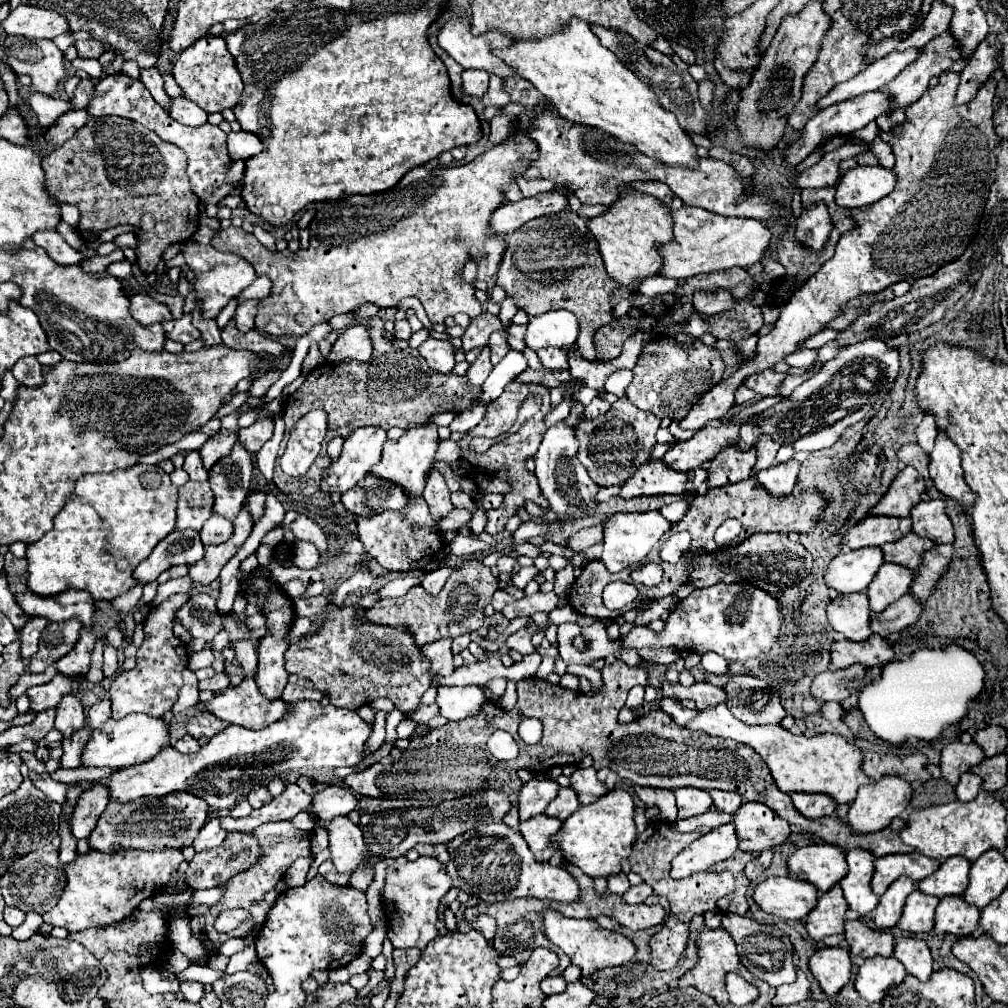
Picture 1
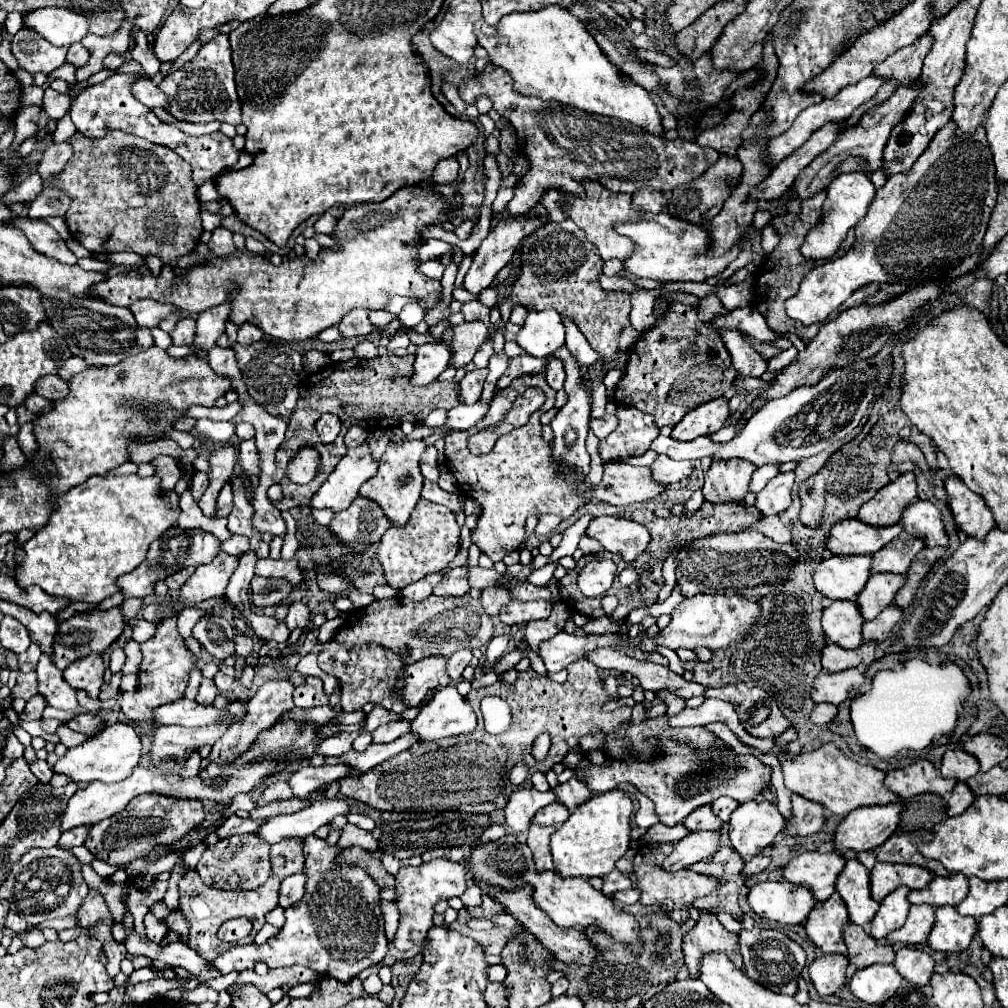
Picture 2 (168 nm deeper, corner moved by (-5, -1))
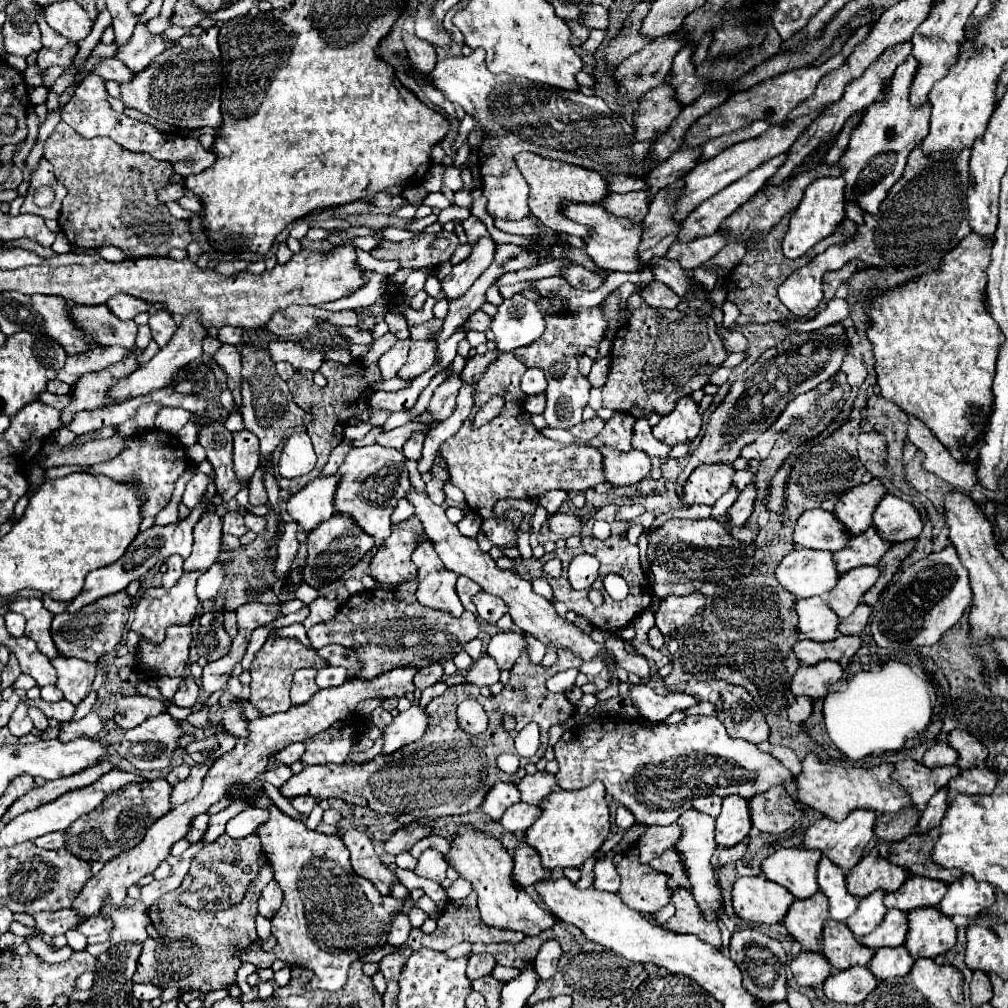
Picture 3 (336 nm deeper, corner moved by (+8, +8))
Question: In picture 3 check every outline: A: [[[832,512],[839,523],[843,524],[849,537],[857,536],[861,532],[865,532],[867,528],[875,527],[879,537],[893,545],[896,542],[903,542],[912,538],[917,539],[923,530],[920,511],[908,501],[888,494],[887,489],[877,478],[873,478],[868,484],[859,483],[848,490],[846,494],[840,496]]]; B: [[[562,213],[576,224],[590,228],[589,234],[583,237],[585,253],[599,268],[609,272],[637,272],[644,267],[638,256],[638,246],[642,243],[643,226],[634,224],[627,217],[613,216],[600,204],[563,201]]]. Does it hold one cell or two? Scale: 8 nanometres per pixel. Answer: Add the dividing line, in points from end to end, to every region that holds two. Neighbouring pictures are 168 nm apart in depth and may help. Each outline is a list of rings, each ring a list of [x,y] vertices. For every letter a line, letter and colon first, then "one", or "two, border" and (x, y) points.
A: two, border (887, 494), (876, 504), (872, 512), (872, 526)
B: one

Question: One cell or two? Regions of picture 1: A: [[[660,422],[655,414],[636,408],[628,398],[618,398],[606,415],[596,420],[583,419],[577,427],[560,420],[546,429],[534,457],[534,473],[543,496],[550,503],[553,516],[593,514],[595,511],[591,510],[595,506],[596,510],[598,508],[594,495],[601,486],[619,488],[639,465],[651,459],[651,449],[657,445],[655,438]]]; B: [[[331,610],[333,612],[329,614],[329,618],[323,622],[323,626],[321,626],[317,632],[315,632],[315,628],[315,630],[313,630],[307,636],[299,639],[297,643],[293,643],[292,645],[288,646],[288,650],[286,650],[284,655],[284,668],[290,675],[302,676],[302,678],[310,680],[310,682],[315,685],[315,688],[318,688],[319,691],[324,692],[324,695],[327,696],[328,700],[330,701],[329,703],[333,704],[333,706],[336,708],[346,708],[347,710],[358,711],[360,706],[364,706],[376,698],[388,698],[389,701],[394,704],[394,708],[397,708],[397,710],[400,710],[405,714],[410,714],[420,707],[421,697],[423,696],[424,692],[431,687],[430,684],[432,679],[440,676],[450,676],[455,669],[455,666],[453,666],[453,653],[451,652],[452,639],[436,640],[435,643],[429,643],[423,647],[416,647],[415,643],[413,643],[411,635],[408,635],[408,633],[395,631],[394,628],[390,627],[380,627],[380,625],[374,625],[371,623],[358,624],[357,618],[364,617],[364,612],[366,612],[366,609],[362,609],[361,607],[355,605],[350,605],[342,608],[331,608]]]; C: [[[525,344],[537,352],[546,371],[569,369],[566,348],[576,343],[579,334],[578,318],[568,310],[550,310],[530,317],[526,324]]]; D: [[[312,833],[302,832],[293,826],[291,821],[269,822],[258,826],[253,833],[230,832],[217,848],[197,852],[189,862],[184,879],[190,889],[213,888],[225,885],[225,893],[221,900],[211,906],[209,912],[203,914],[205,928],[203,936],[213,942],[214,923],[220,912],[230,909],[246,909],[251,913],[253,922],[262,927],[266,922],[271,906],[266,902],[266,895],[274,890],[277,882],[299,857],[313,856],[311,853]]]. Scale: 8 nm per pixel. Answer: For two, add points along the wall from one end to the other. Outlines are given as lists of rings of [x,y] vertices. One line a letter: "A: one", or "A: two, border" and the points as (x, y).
A: two, border (576, 427), (575, 436), (578, 441), (577, 458), (584, 465), (589, 477), (599, 487)
B: two, border (420, 647), (419, 651), (428, 663), (427, 672), (433, 677)
C: two, border (565, 349), (548, 346), (542, 347), (537, 352)
D: two, border (252, 833), (261, 848), (261, 857), (246, 872), (235, 875), (225, 884)

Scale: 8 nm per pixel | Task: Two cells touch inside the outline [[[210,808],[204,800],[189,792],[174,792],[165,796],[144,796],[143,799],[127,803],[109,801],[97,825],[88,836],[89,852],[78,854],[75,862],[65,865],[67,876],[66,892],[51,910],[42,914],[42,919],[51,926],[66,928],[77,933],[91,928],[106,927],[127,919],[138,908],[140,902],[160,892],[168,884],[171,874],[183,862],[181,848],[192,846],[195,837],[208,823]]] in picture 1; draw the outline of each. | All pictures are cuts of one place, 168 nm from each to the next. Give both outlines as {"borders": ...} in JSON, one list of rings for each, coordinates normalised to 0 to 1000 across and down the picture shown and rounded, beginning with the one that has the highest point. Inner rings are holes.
{"borders":[[[[188,786],[143,790],[122,798],[111,794],[87,829],[88,841],[110,847],[123,843],[165,844],[190,839],[201,818],[206,816],[207,807],[208,802],[202,794]]],[[[89,842],[87,846],[77,847],[74,855],[64,858],[66,869],[65,885],[59,890],[59,895],[51,903],[42,907],[42,912],[51,919],[65,921],[69,926],[76,926],[90,921],[105,920],[126,912],[137,901],[139,895],[159,885],[167,877],[170,867],[182,855],[180,842],[165,844],[129,844],[103,846]]]]}

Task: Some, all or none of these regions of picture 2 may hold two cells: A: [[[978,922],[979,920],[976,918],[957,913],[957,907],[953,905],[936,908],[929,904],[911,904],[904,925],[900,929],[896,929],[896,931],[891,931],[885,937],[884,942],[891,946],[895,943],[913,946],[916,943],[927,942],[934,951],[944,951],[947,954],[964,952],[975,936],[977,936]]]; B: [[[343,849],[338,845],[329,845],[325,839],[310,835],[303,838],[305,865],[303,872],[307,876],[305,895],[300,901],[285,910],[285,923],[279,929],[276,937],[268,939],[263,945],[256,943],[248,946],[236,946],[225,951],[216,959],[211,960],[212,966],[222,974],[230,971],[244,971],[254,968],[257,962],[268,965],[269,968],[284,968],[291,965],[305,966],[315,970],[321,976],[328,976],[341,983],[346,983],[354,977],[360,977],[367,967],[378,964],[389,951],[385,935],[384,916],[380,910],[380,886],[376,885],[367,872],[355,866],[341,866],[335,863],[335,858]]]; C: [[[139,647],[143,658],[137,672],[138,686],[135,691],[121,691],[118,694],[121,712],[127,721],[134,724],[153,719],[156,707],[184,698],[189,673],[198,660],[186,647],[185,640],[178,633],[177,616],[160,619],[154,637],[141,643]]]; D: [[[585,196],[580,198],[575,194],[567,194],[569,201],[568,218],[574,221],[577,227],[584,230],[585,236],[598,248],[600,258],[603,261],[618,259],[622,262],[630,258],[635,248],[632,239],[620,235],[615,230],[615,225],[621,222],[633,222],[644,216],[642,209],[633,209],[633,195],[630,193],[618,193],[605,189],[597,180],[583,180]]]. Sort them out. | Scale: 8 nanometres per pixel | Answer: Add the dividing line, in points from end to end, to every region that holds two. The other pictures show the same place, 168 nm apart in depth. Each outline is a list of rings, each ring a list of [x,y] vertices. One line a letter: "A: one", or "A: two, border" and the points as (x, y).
A: two, border (937, 908), (935, 910), (935, 920), (928, 933), (927, 941)
B: one
C: one
D: one

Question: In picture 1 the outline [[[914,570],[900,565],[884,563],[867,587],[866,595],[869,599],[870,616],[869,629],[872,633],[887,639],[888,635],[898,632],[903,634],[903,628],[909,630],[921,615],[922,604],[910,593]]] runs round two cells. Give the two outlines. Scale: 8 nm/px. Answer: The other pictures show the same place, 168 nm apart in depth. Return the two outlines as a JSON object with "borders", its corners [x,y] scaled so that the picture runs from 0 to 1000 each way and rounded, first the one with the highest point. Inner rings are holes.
{"borders":[[[[877,559],[860,582],[859,590],[865,608],[872,608],[903,588],[907,565],[893,561]]],[[[900,588],[875,607],[865,608],[862,624],[878,634],[887,627],[896,629],[898,627],[896,623],[902,625],[912,615],[914,606],[913,596],[910,596],[904,588]]]]}

